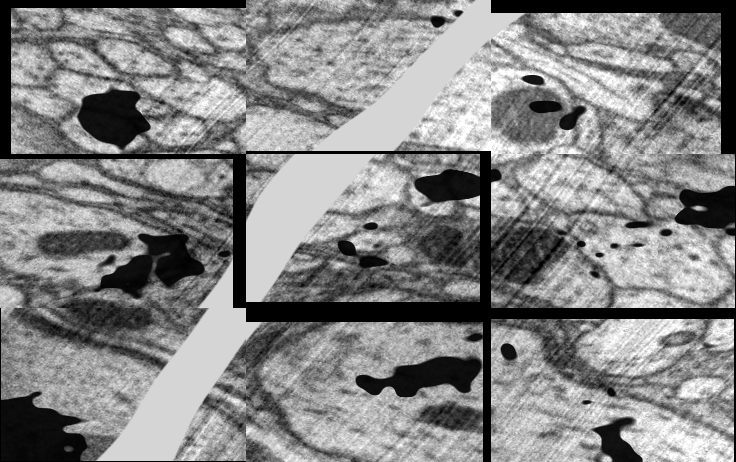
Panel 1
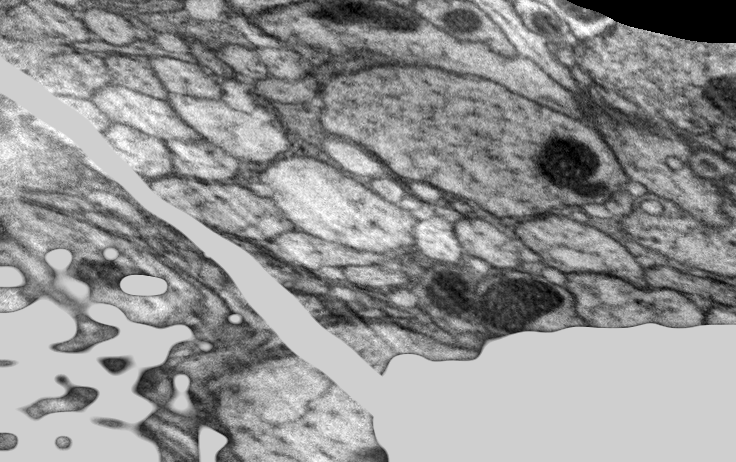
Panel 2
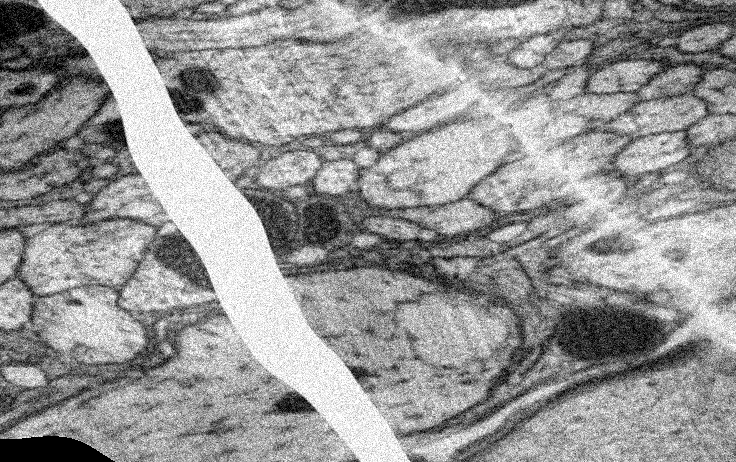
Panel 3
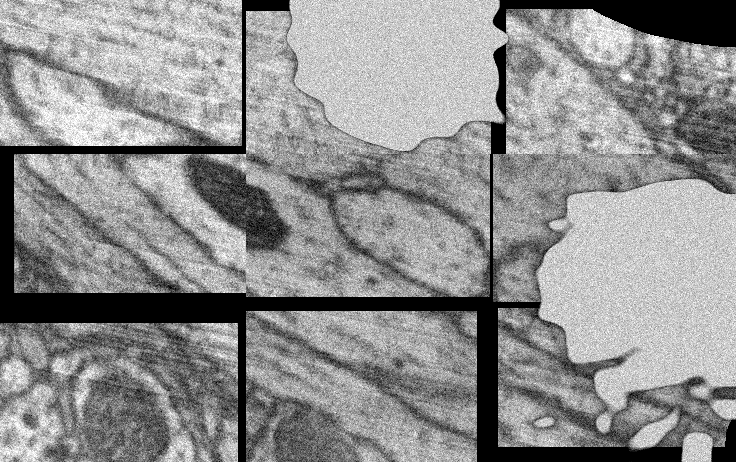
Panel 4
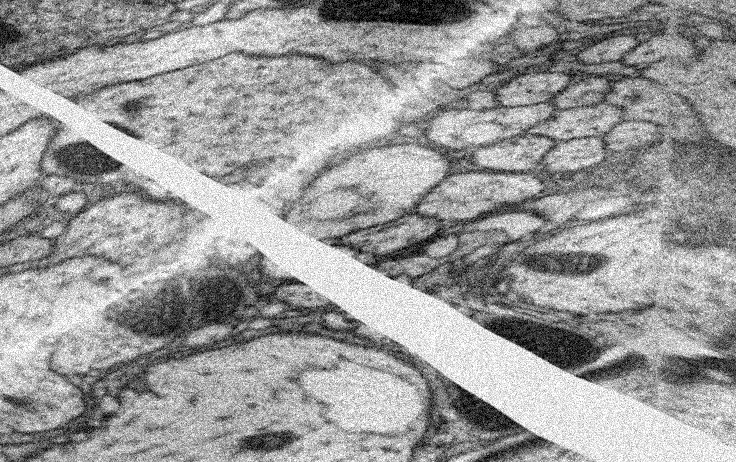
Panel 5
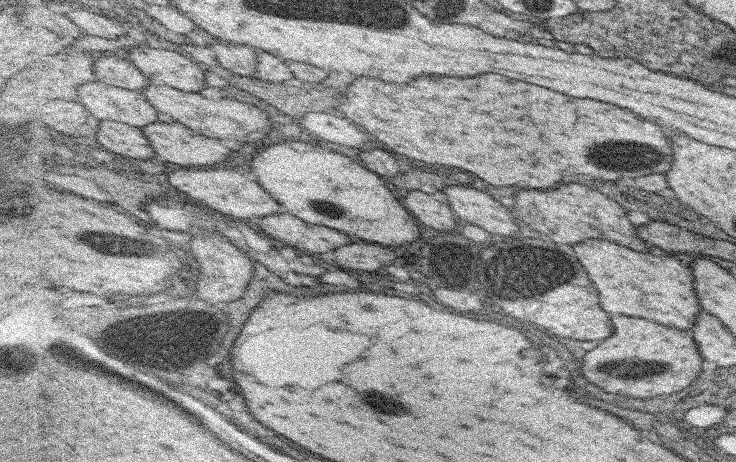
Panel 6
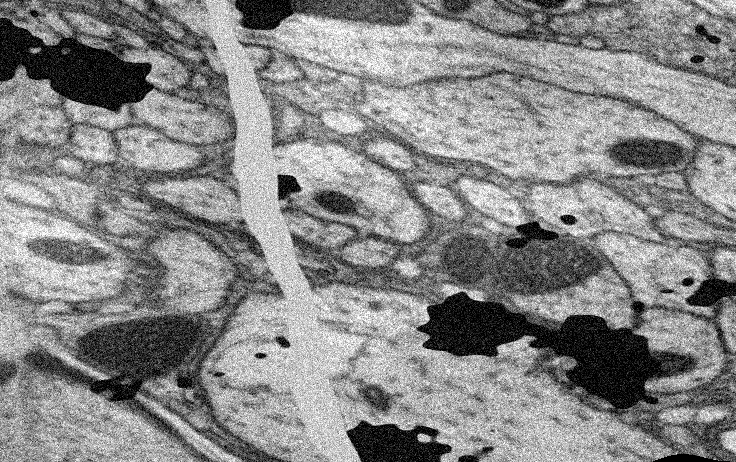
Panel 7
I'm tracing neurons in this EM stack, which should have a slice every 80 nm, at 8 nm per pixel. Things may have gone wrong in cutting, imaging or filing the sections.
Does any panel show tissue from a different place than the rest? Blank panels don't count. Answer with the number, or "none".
4

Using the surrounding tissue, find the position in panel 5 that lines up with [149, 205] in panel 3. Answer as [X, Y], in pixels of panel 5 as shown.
[115, 238]

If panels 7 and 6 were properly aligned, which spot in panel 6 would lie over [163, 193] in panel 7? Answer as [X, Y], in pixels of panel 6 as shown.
[190, 185]

